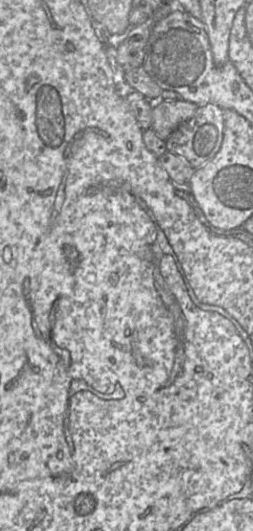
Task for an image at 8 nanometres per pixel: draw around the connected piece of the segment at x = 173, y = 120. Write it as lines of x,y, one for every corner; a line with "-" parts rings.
184,100
163,101
152,109
151,129
165,141
179,124
194,115
197,108
196,104

